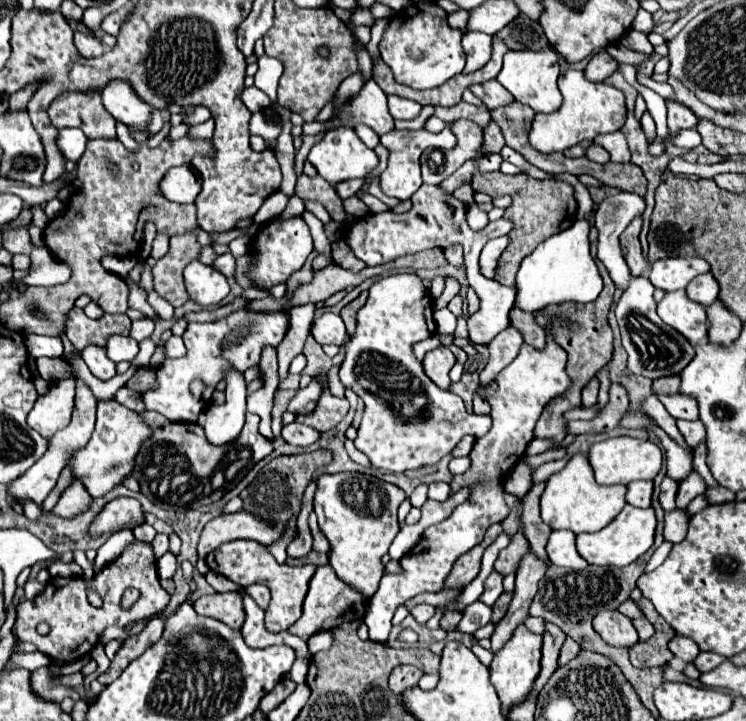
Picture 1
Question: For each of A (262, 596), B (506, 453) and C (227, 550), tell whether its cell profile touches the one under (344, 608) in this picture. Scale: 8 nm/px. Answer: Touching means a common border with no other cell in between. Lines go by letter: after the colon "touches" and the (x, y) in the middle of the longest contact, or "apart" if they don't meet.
A: apart
B: touches (366, 610)
C: touches (303, 599)

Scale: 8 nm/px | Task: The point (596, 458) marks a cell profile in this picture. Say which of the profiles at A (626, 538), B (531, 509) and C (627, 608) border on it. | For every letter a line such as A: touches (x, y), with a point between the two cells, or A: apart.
A: apart
B: apart
C: apart

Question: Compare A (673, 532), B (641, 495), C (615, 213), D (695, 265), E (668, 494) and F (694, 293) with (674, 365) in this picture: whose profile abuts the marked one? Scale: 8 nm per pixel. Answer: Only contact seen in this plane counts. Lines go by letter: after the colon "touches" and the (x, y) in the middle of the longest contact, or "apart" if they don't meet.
A: apart
B: apart
C: touches (627, 283)
D: touches (651, 283)
E: apart
F: apart

